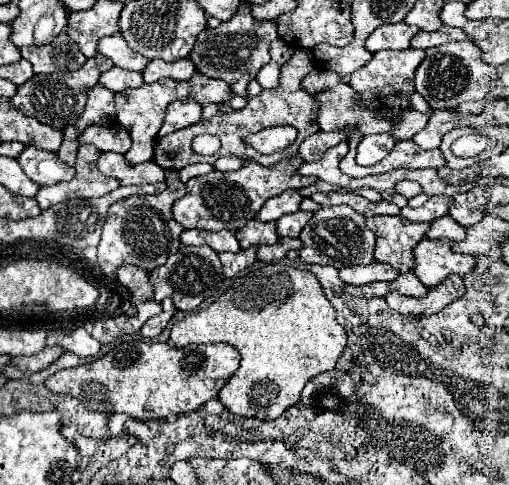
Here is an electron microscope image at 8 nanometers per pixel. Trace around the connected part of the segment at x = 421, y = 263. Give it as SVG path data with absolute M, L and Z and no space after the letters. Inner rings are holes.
M422 239L416 247L414 275L426 287L436 287L444 283L450 275L464 277L468 271L474 271L474 267L476 267L474 257L464 253L454 253L448 239L440 241Z

